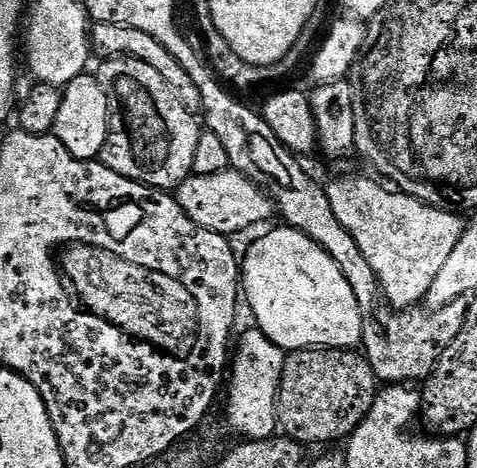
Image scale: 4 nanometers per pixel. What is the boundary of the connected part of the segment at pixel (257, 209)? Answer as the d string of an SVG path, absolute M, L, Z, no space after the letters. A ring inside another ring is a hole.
M233 168L213 175L190 176L177 190L177 200L185 215L201 227L214 233L232 235L243 233L254 225L266 226L272 216L276 216L275 202L270 193L259 185L254 185L245 175Z

